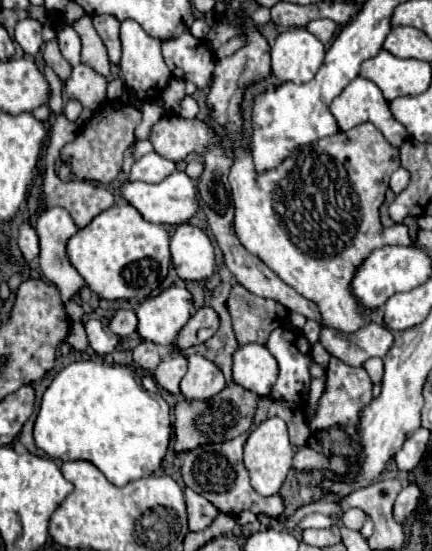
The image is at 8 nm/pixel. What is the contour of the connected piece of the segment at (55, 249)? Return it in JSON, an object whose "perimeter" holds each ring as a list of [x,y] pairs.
{"perimeter":[[[49,208],[49,210],[45,210],[45,212],[37,218],[35,228],[37,228],[37,234],[39,234],[39,246],[41,246],[39,266],[41,266],[41,270],[43,270],[43,276],[59,288],[63,302],[69,302],[81,288],[85,288],[85,280],[79,276],[79,272],[77,272],[77,270],[73,268],[73,264],[67,260],[67,240],[69,240],[71,236],[75,236],[77,226],[75,226],[75,222],[71,220],[71,216],[67,214],[67,210],[63,210],[63,208]]]}

